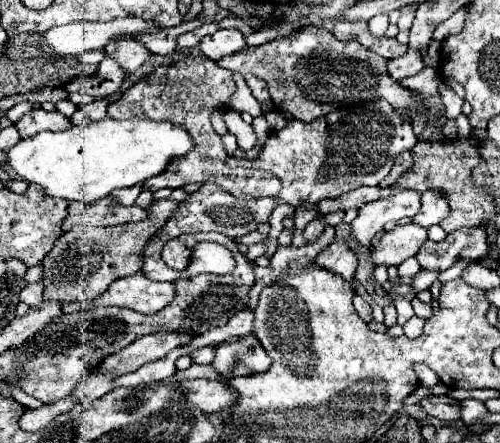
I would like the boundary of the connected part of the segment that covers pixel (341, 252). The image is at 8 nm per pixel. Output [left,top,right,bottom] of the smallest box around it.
[314,240,358,282]

